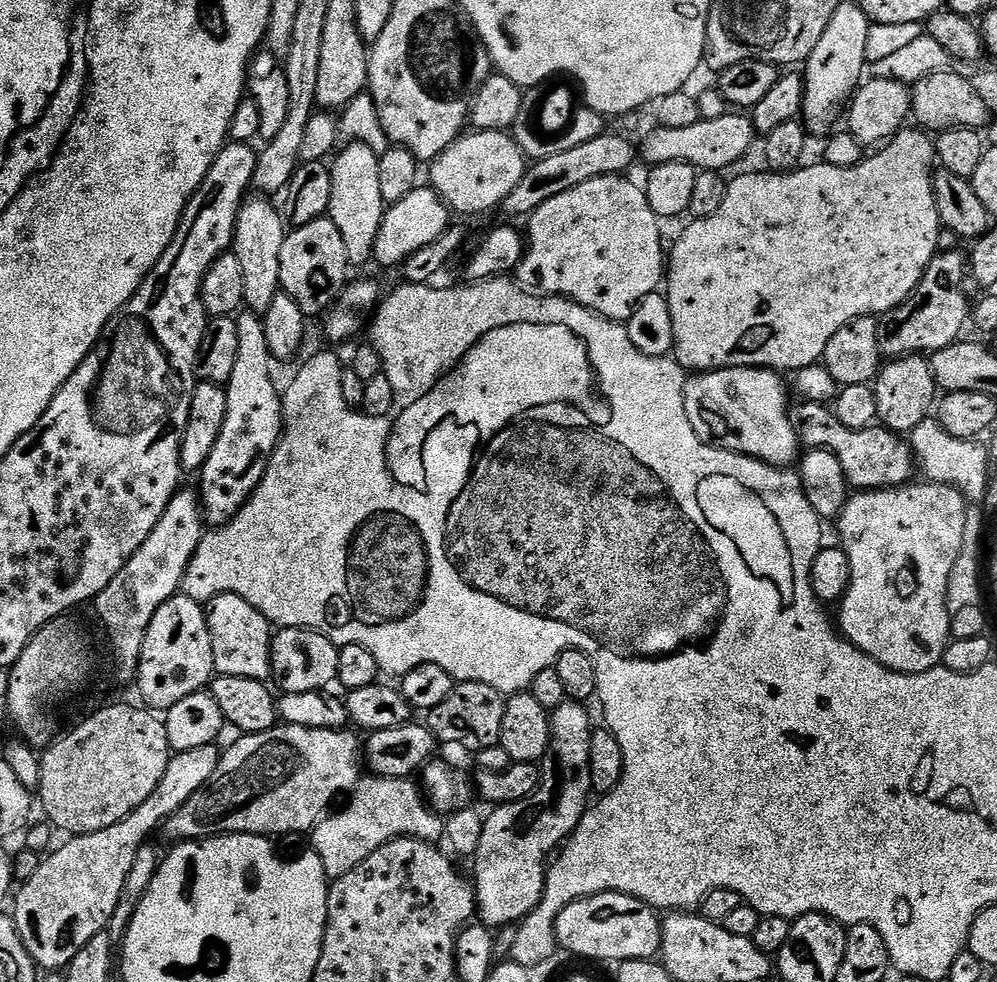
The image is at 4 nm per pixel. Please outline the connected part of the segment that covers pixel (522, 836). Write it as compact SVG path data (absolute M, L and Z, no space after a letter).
M566 702L562 706L551 709L552 737L548 743L547 759L542 764L540 785L536 787L535 794L513 804L493 807L489 811L492 813L487 813L482 838L478 842L478 850L474 857L474 863L476 863L474 887L479 923L493 930L499 930L508 925L519 925L525 916L529 916L536 909L544 893L546 865L550 857L567 841L569 836L575 833L576 827L584 819L584 813L589 811L588 796L593 795L590 782L590 742L594 725L584 708L587 707L583 703Z

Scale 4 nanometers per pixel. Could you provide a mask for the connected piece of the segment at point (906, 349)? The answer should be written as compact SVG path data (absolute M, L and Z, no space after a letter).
M941 251L930 262L924 277L920 279L919 286L915 292L908 297L904 303L899 304L894 311L883 317L880 330L880 353L886 358L899 358L901 356L918 356L940 352L946 346L957 343L965 335L964 327L970 324L970 300L964 297L964 279L967 281L970 276L970 264L960 252Z

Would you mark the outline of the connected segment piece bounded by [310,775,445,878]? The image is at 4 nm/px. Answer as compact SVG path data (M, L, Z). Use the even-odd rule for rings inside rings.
M369 775L357 784L349 799L352 801L341 812L333 811L325 815L312 829L311 847L318 858L322 858L322 866L328 877L350 874L350 870L354 870L358 862L366 862L366 858L370 858L378 846L386 846L386 842L397 840L400 836L413 836L415 840L429 842L445 839L445 817L430 807L423 791L412 783L408 778L399 780Z

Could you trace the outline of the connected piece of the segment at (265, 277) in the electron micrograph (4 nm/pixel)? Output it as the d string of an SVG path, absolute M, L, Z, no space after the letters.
M264 198L249 199L240 210L240 220L236 223L234 251L238 262L242 262L242 274L246 277L244 302L249 312L263 318L274 306L276 296L281 295L280 271L282 270L282 246L286 235L284 220L278 209Z

